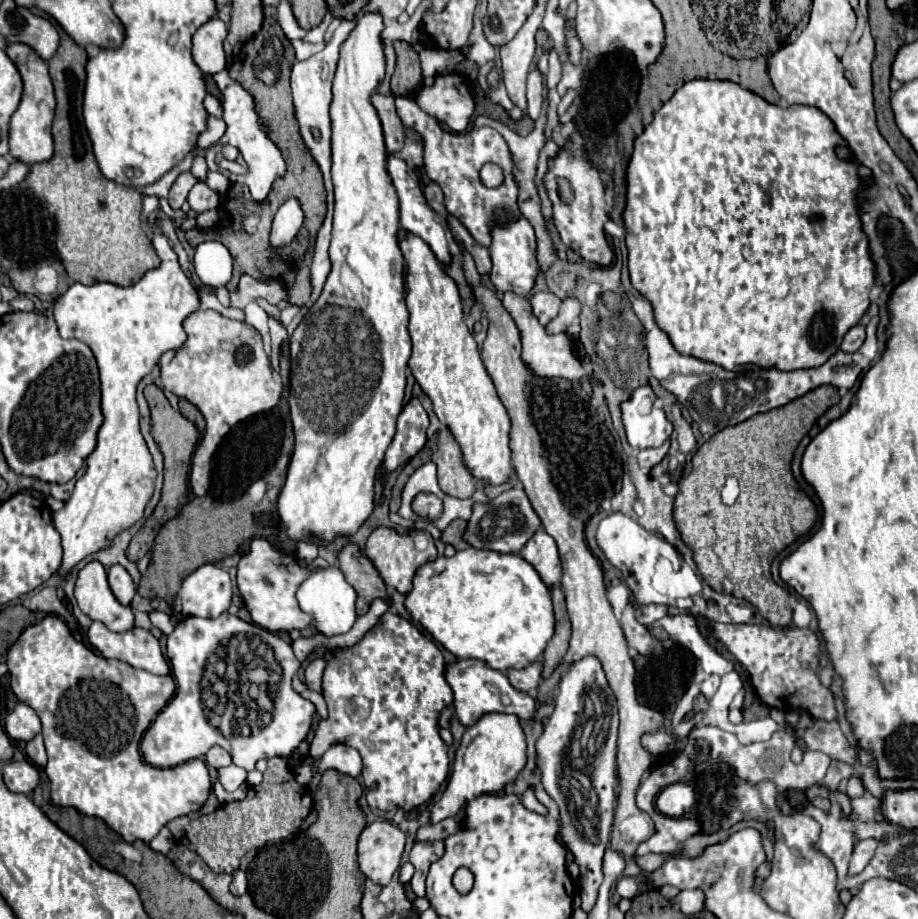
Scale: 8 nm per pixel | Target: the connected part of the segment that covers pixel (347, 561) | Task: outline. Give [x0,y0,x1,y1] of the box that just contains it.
[339,544,391,616]

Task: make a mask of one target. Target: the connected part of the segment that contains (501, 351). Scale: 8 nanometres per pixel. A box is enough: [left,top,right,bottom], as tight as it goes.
[459,244,663,856]

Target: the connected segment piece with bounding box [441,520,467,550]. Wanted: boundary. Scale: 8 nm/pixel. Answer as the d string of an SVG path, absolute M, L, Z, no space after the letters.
M455 520L455 522L451 522L449 526L447 526L447 530L441 534L441 540L445 542L445 544L451 544L455 550L461 550L461 548L465 548L467 544L463 544L463 540L461 540L461 520Z

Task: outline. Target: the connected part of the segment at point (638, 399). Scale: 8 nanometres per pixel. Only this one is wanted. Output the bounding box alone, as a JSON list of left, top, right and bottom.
[621,386,673,450]

